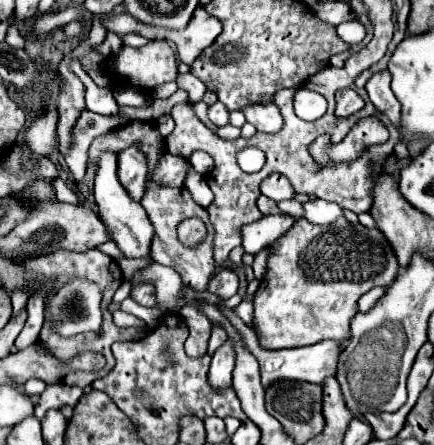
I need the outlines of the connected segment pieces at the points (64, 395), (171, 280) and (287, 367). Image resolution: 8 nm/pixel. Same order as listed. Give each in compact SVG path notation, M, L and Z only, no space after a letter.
M51 384L47 390L41 394L41 406L35 408L35 416L43 420L45 412L51 408L61 408L61 406L75 406L81 398L83 390L75 386L65 386L65 384Z
M153 264L149 268L137 270L131 278L127 278L127 282L131 284L153 284L155 286L155 296L158 304L161 304L163 312L177 312L185 302L179 298L181 294L181 276L167 266L161 264Z
M217 304L217 308L223 312L223 316L239 330L239 334L243 336L243 346L257 358L259 368L261 368L261 382L263 388L269 388L271 384L279 382L279 380L297 380L297 382L323 382L323 376L335 376L335 368L337 368L337 356L341 352L341 342L337 340L327 340L327 342L319 342L307 348L289 348L289 350L263 350L257 344L257 336L253 330L249 330L247 324L243 324L243 320L237 316L235 308L227 308L225 304Z

